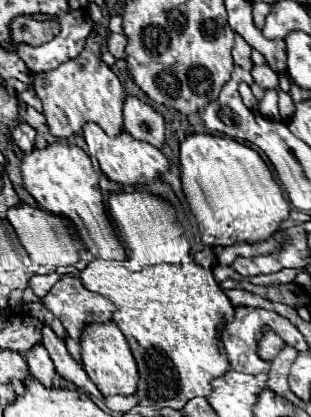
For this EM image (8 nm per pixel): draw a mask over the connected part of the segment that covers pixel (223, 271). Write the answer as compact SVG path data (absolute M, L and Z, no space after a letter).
M217 264L217 266L213 268L213 276L215 276L217 282L223 282L223 280L227 280L227 278L233 278L233 280L239 280L239 278L241 278L231 266L223 266L223 264Z

